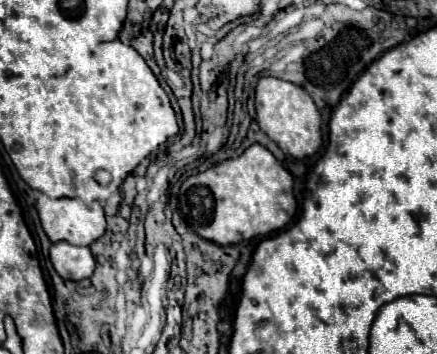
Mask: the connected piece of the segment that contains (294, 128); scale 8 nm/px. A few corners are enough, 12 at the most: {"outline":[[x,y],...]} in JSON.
{"outline":[[261,77],[261,131],[291,157],[321,147],[321,115],[303,87]]}

